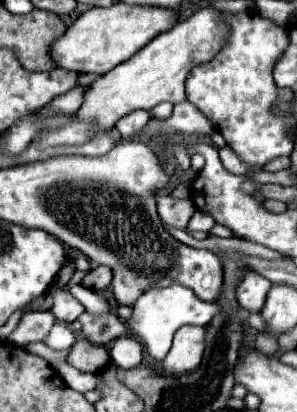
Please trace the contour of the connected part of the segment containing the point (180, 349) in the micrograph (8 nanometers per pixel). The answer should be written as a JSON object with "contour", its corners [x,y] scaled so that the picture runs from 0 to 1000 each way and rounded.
{"contour":[[[626,789],[586,808],[579,852],[545,876],[566,910],[606,910],[640,896],[660,896],[680,876],[694,837],[694,794]]]}

